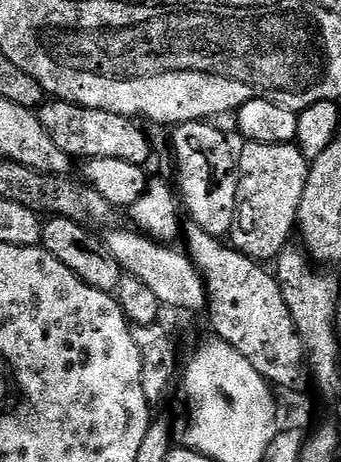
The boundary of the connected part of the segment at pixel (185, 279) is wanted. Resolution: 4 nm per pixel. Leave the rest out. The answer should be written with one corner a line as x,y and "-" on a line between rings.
111,229
104,238
104,243
116,263
121,269
142,280
153,289
161,305
180,307
187,312
203,311
207,307
207,286
200,271
193,264
191,258
183,251
176,251
175,247
153,241
148,235
136,230

